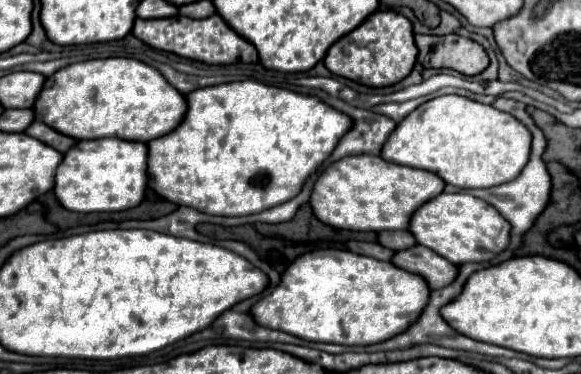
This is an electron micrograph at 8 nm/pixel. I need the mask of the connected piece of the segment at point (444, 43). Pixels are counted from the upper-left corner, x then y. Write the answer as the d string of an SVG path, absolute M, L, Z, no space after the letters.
M447 34L447 36L415 36L421 64L449 64L451 70L457 70L465 76L481 74L489 66L487 52L477 42Z

